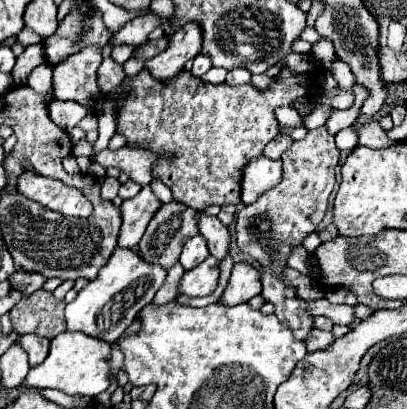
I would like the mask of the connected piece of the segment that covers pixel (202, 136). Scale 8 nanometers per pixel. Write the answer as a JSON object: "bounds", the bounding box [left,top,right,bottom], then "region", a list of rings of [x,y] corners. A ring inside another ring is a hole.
{"bounds":[116,67,320,211],"region":[[[282,67],[270,87],[260,91],[254,85],[230,87],[226,83],[208,85],[190,71],[178,73],[166,85],[154,81],[148,69],[136,77],[124,77],[118,89],[128,89],[116,111],[116,133],[126,137],[128,147],[148,149],[160,159],[152,167],[152,177],[172,189],[176,201],[206,211],[210,205],[240,205],[242,169],[246,161],[264,153],[268,141],[280,133],[274,115],[278,107],[294,107],[298,99],[314,99],[320,91],[318,79],[308,73],[294,73]],[[166,153],[174,155],[164,157]]]}

